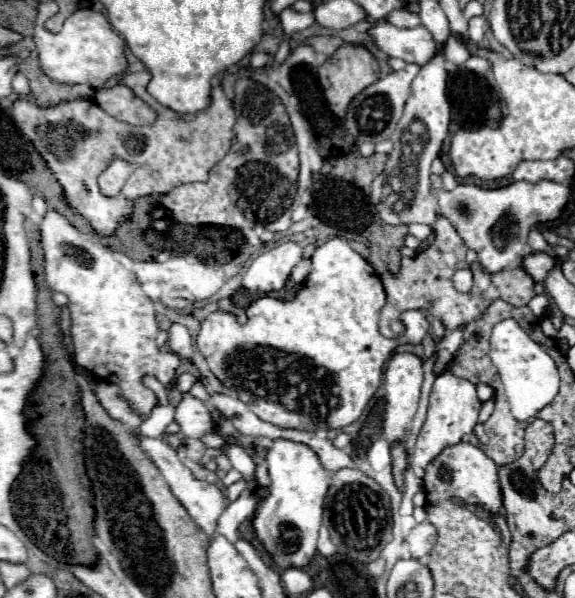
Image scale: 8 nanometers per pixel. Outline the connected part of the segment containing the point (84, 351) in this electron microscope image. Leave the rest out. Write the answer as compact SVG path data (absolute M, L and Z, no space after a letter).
M54 210L48 212L40 230L46 260L44 262L46 284L52 290L64 292L68 296L68 308L72 316L70 334L74 346L72 354L74 364L86 368L88 372L104 380L116 382L120 386L120 396L128 402L132 412L136 412L142 420L146 420L154 410L154 406L158 406L158 398L150 388L144 386L142 378L146 374L156 376L162 382L162 386L170 390L176 370L180 366L178 354L162 352L156 346L156 336L160 332L156 324L156 312L167 316L172 322L182 323L190 332L194 332L190 334L195 338L200 329L200 322L194 318L193 313L209 300L214 300L214 296L198 300L190 308L168 308L158 300L160 294L158 284L140 282L138 266L144 262L133 261L130 269L124 268L118 262L118 256L112 248L100 244L98 240L94 242L86 238L62 214Z

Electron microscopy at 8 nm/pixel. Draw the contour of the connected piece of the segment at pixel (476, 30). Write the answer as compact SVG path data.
M478 16L478 18L472 18L472 20L470 20L468 34L470 34L470 38L472 38L474 42L482 42L484 36L486 36L486 32L488 32L488 28L490 28L488 20L486 20L484 16Z

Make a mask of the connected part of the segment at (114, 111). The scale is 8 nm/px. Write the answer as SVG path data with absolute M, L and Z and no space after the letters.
M120 84L96 90L94 102L112 118L122 120L126 124L150 126L156 122L156 112L144 100L140 100L130 88Z

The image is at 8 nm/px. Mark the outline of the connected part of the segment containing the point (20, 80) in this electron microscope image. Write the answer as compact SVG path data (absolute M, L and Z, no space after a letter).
M16 74L12 80L12 88L20 98L26 98L30 94L30 86L28 86L28 78L24 74Z

